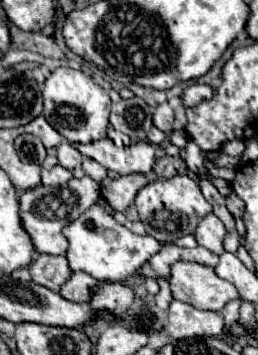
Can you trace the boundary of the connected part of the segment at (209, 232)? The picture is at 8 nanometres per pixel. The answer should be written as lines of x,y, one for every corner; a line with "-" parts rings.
215,214
205,216
205,220
201,220
201,224
197,226
197,232
195,232
197,244
205,246
213,254
225,252
223,250
223,238
225,238
225,226

